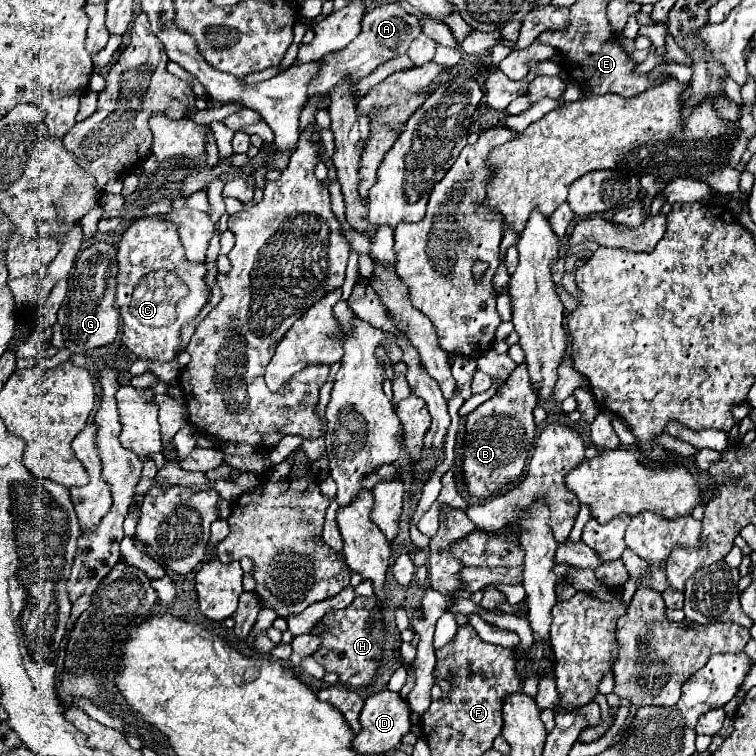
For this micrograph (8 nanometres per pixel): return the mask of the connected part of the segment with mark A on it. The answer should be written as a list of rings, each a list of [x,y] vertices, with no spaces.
[[[396,2],[378,6],[372,12],[366,12],[360,26],[362,26],[362,32],[354,38],[352,44],[342,48],[342,52],[334,52],[334,56],[326,56],[322,70],[310,82],[308,96],[320,94],[320,92],[326,94],[334,84],[338,84],[346,76],[352,76],[354,80],[366,78],[370,72],[374,72],[374,68],[378,68],[386,60],[400,56],[400,54],[406,54],[408,44],[422,34],[420,20],[414,14],[408,14],[406,10],[402,10],[400,4],[396,4]]]

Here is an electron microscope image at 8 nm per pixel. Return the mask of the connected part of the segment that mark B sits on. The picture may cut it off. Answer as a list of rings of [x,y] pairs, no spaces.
[[[518,364],[516,370],[508,376],[502,392],[466,416],[462,472],[472,496],[488,498],[490,494],[496,494],[504,484],[516,482],[520,478],[536,436],[536,422],[532,416],[536,406],[538,392],[530,388],[526,366]]]

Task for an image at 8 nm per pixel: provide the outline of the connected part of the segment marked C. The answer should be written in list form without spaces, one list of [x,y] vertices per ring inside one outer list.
[[[138,218],[124,230],[118,246],[116,304],[124,320],[122,342],[130,352],[150,362],[170,362],[178,356],[182,326],[200,314],[208,298],[204,274],[204,264],[186,260],[172,224],[158,218]]]

